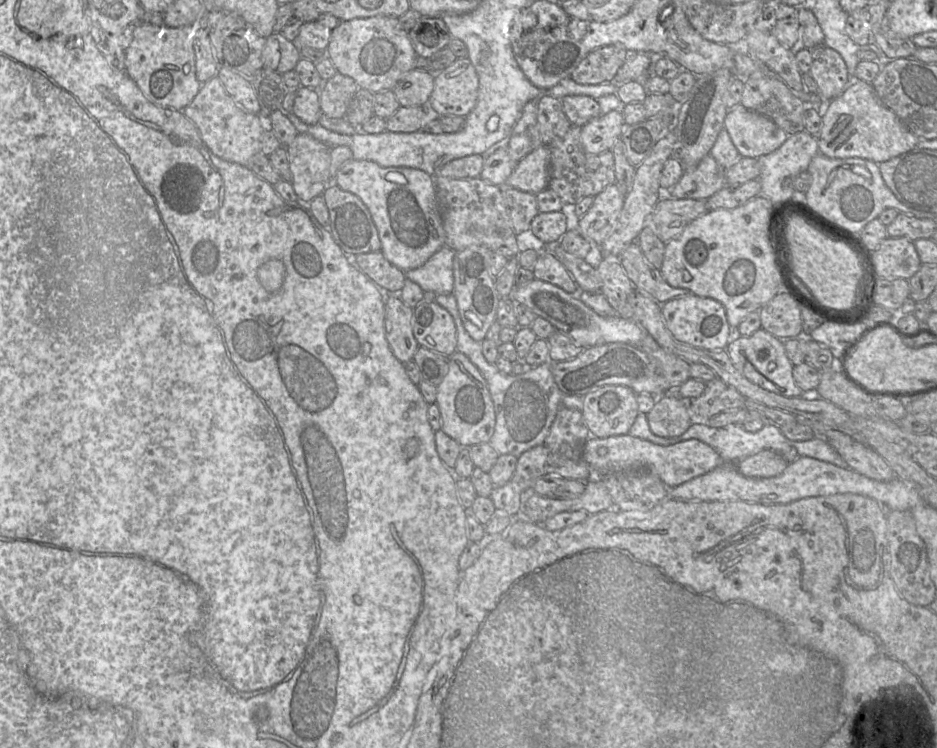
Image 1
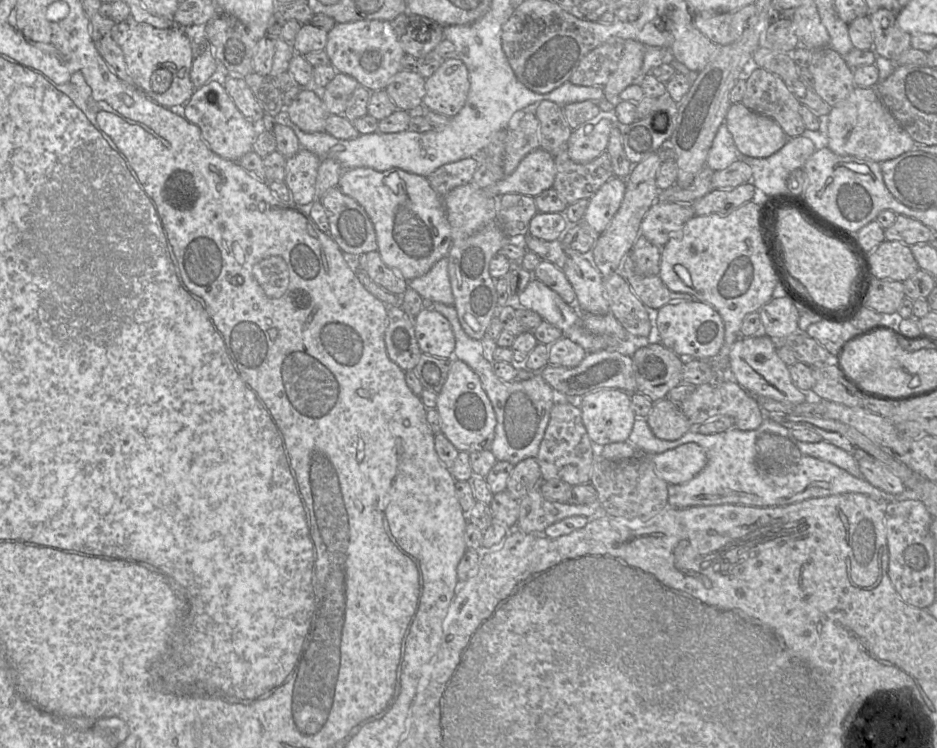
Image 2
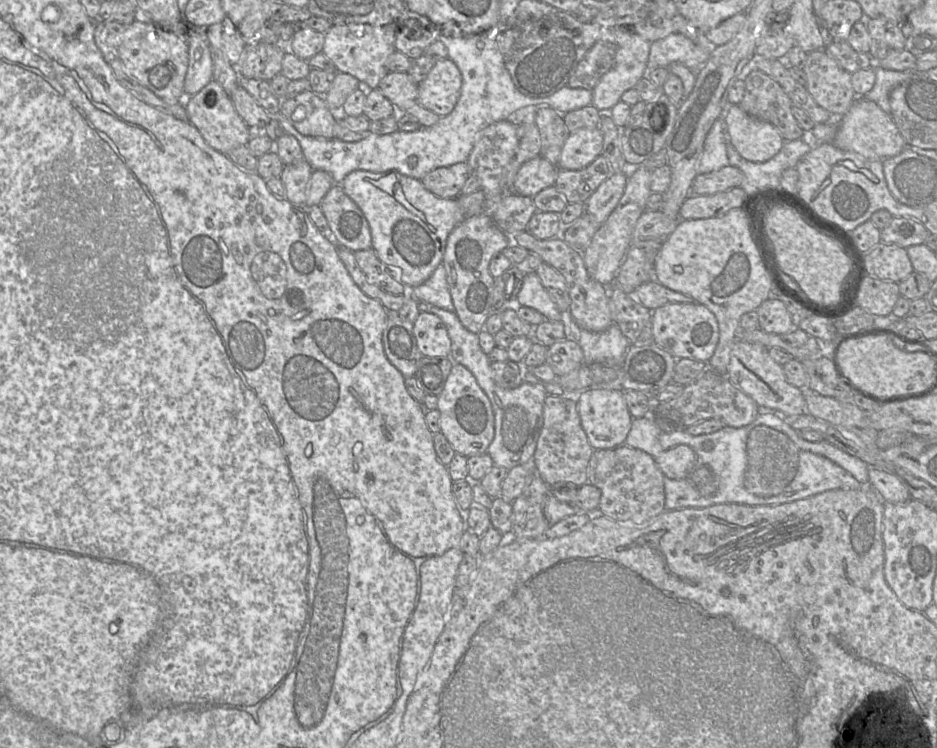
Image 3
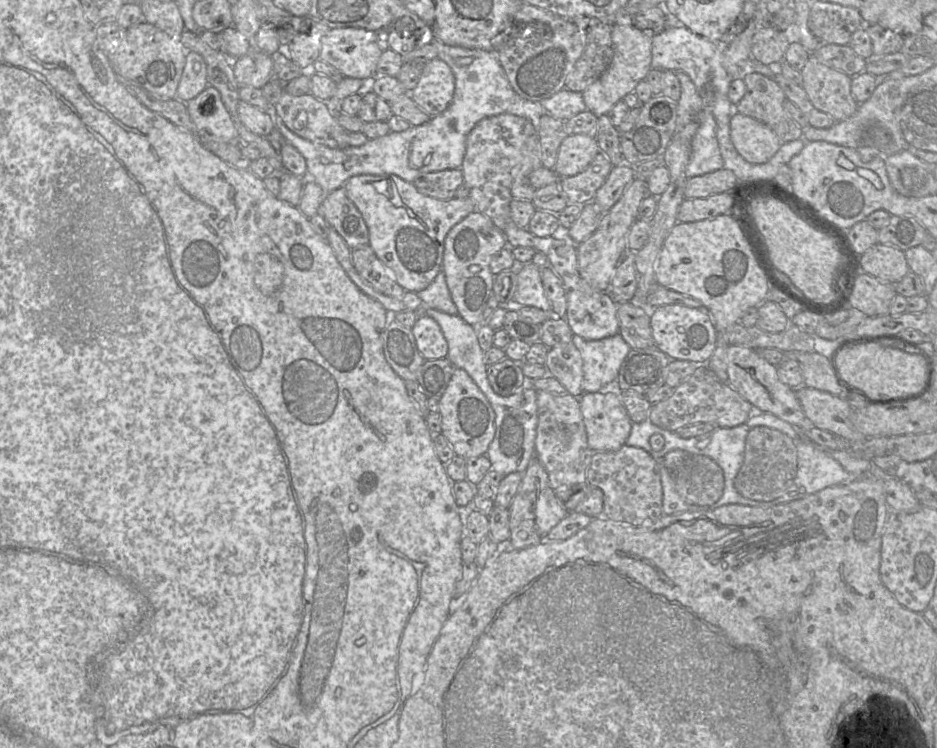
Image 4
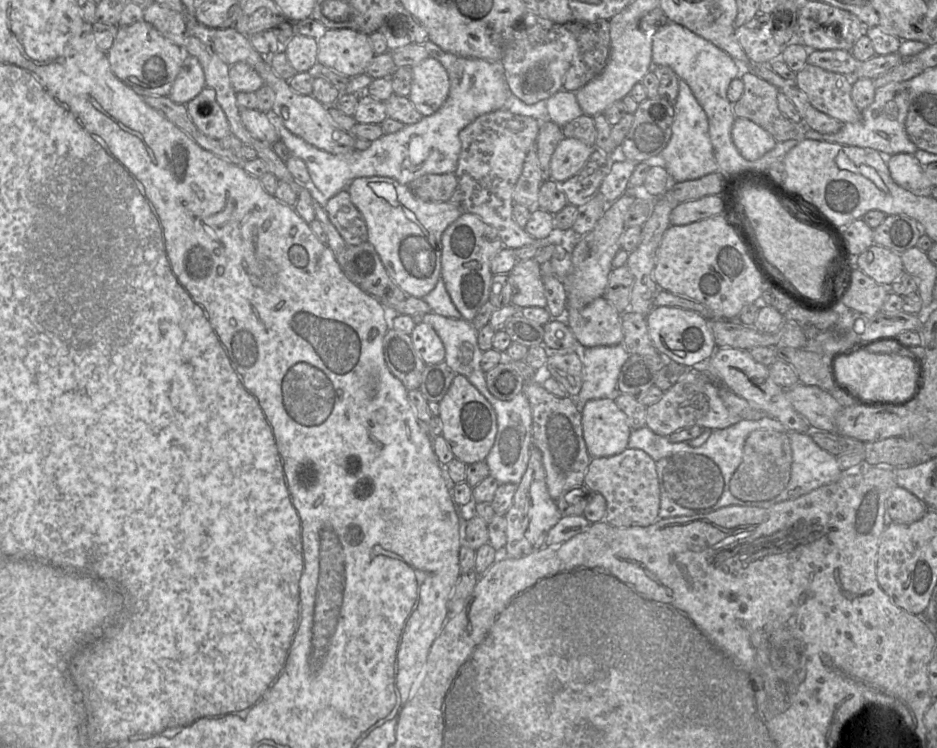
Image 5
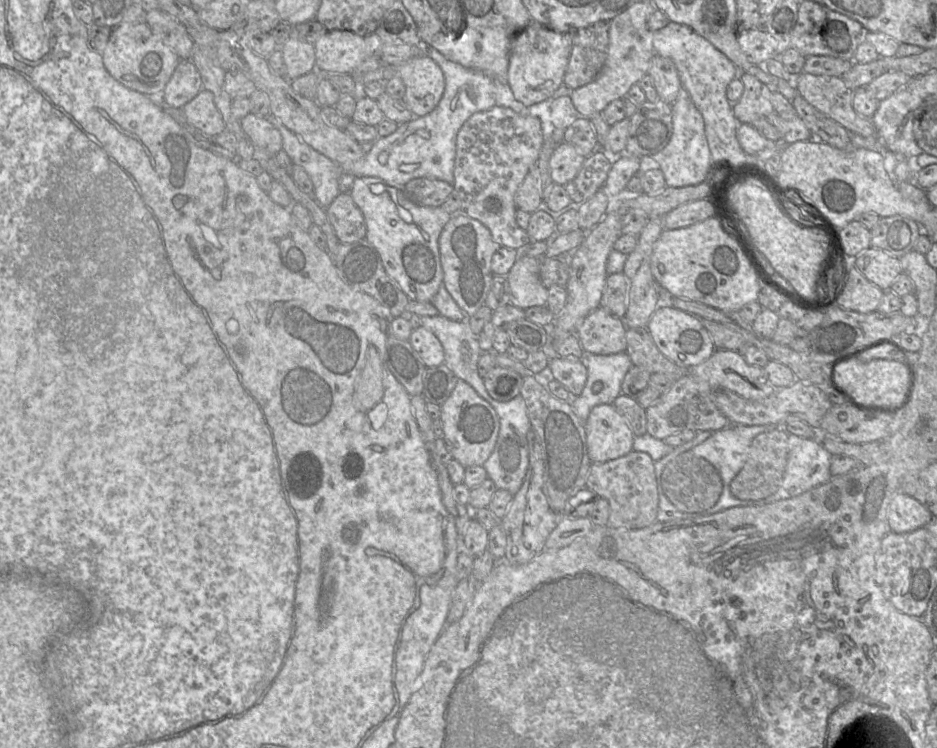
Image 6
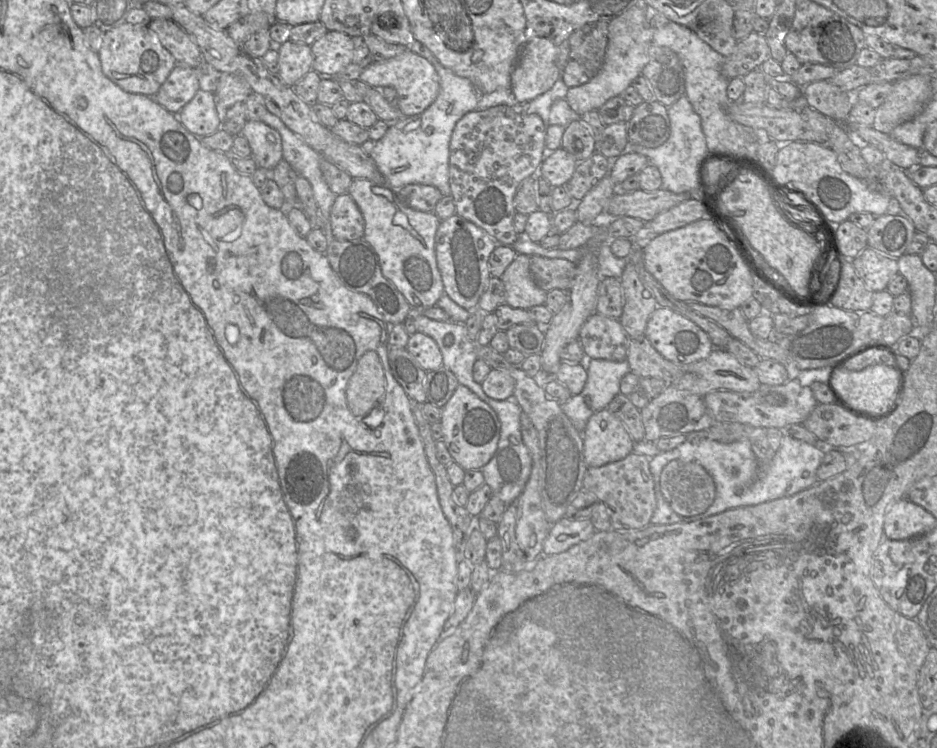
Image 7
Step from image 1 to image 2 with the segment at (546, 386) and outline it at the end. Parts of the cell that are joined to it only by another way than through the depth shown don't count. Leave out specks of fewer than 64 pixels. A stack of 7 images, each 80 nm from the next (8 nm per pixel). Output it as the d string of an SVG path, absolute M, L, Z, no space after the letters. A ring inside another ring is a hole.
M423 299L423 308L439 312L450 322L455 337L454 358L465 362L481 381L496 415L495 435L490 447L495 458L498 461L507 461L514 466L524 459L536 458L555 402L566 401L580 408L582 396L557 395L540 373L536 373L527 380L502 381L496 376L492 363L485 359L481 341L469 337L462 329L453 305Z

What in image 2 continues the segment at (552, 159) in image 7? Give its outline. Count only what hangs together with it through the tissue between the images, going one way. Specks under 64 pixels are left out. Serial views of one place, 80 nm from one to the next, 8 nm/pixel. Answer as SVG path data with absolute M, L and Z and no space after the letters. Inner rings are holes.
M612 115L595 117L572 131L568 143L568 155L579 164L588 163L606 152L612 127L617 124Z

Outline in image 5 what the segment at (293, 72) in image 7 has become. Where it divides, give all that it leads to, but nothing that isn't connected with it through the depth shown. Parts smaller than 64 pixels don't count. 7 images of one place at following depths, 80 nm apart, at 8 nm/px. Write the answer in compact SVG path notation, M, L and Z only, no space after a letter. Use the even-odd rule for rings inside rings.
M294 34L280 51L286 53L288 61L298 73L313 72L318 62L318 39Z

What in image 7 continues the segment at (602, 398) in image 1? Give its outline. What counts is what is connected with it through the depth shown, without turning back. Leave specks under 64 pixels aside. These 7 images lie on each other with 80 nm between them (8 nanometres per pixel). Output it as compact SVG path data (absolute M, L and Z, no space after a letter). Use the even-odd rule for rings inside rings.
M607 408L590 417L583 441L588 468L624 459L634 451L635 444L622 421Z

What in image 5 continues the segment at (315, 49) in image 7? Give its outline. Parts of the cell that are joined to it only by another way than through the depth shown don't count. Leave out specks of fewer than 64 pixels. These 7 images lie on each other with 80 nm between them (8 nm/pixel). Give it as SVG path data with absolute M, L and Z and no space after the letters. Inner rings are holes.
M328 29L318 39L318 63L349 78L363 74L375 57L369 36L351 29Z

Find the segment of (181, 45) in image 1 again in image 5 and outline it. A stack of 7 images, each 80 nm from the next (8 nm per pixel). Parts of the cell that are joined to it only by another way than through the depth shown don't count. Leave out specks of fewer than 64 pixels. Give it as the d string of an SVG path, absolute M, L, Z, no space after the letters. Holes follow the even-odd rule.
M143 20L129 26L119 26L114 42L107 52L115 76L140 96L168 96L185 55L182 47L168 40Z

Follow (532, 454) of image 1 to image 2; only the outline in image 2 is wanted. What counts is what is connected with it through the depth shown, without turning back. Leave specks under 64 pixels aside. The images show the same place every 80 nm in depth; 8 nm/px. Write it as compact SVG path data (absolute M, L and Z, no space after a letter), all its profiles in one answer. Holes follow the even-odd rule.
M534 457L524 459L517 463L508 479L506 491L516 500L520 500L527 493L539 487L542 482L542 473Z

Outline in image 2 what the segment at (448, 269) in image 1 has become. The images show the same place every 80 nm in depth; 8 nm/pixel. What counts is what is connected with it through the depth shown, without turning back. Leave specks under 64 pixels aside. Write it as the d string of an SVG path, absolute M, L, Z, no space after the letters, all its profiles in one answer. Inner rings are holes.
M447 256L437 261L423 276L408 282L408 287L415 290L425 301L453 305L454 297L448 273Z

